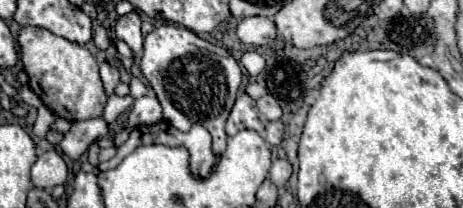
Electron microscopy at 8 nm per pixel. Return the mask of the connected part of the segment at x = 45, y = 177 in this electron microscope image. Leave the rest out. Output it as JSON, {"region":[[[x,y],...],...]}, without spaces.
{"region":[[[46,151],[38,155],[36,163],[32,165],[32,183],[38,189],[52,189],[56,185],[62,185],[66,177],[68,177],[68,167],[56,151]]]}

